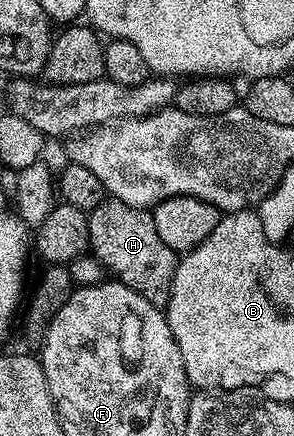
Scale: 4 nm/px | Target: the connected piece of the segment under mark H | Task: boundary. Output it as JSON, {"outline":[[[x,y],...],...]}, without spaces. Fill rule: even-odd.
{"outline":[[[104,198],[97,209],[87,217],[89,225],[89,251],[99,259],[108,272],[111,271],[118,282],[129,289],[139,291],[145,301],[154,307],[166,308],[171,292],[171,282],[175,276],[177,253],[161,241],[157,225],[153,225],[151,211],[142,207],[125,205],[125,201]]]}

